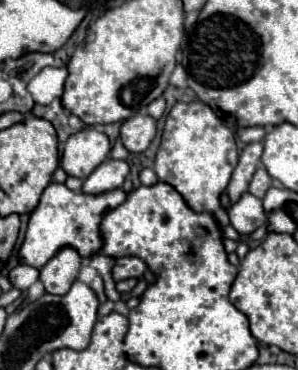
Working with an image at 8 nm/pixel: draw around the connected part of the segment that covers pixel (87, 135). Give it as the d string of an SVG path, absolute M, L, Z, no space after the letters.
M95 128L75 132L65 142L61 168L69 176L83 180L109 156L109 150L111 144L105 132L99 132Z

